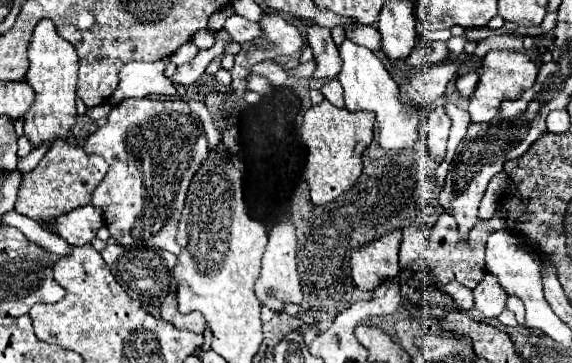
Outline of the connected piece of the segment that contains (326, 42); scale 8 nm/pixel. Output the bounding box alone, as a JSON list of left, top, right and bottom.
[299,19,341,79]

